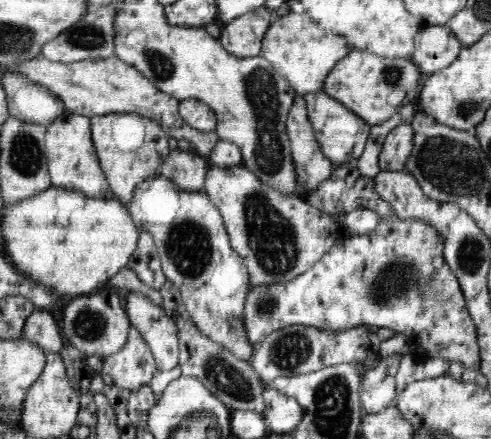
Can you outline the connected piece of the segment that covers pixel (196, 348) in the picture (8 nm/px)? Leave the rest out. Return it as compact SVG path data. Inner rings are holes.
M167 281L159 292L164 300L162 307L165 314L178 325L181 373L192 375L205 383L206 389L210 389L210 392L218 397L228 409L251 410L264 414L266 412L266 403L263 399L265 384L251 366L250 361L236 358L228 348L205 337L193 324L193 320L182 302L180 291L170 281Z

